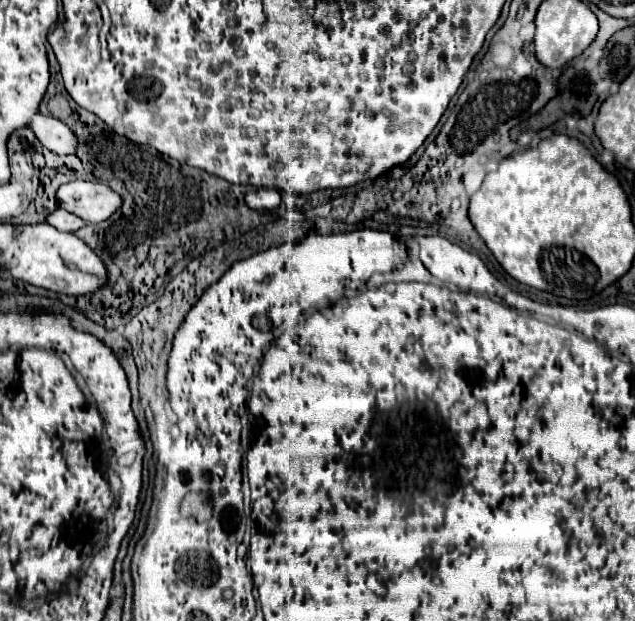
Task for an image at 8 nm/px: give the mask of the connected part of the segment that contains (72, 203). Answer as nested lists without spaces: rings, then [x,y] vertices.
[[[73,181],[57,191],[59,207],[79,215],[87,223],[101,223],[123,207],[123,197],[109,185]]]

